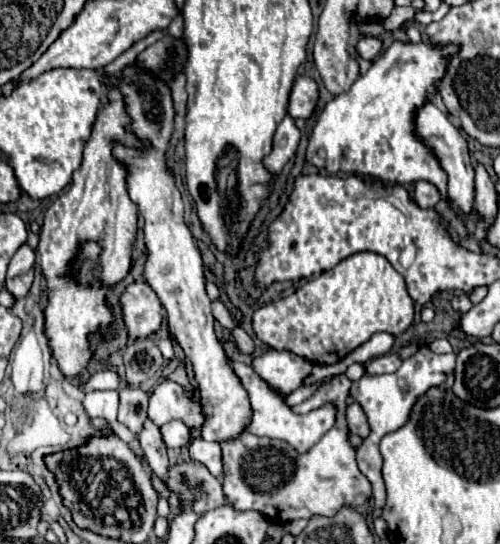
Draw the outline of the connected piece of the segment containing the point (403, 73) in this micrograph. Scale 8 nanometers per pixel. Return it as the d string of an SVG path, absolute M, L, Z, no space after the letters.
M394 41L378 59L372 61L370 69L360 75L348 93L336 95L326 103L320 113L310 141L306 149L306 161L318 169L326 169L329 174L355 174L359 176L378 177L388 183L410 183L410 181L430 181L438 187L442 195L446 195L446 171L442 169L434 151L416 135L414 117L422 105L426 105L432 97L438 95L438 83L446 75L446 65L450 57L458 53L460 45L442 45L440 49L434 43L410 43L410 41Z

